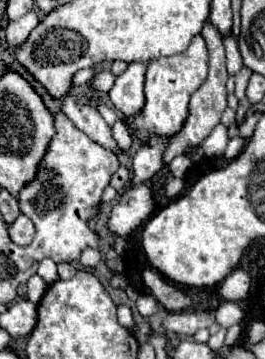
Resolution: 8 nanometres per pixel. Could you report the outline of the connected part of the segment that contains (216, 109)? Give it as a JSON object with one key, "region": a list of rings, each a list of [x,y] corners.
{"region":[[[206,21],[204,27],[202,27],[202,37],[206,39],[206,45],[208,45],[208,51],[210,51],[210,71],[208,71],[208,77],[206,81],[202,83],[202,87],[192,95],[190,99],[190,115],[182,127],[182,131],[172,137],[172,141],[168,143],[164,155],[162,155],[162,161],[164,165],[168,165],[176,155],[184,155],[186,147],[188,145],[196,145],[196,143],[202,143],[210,131],[220,123],[220,115],[224,113],[224,109],[228,107],[228,95],[226,95],[226,79],[228,79],[228,71],[226,71],[226,59],[224,59],[224,43],[222,43],[222,35],[220,31],[210,23]]]}

